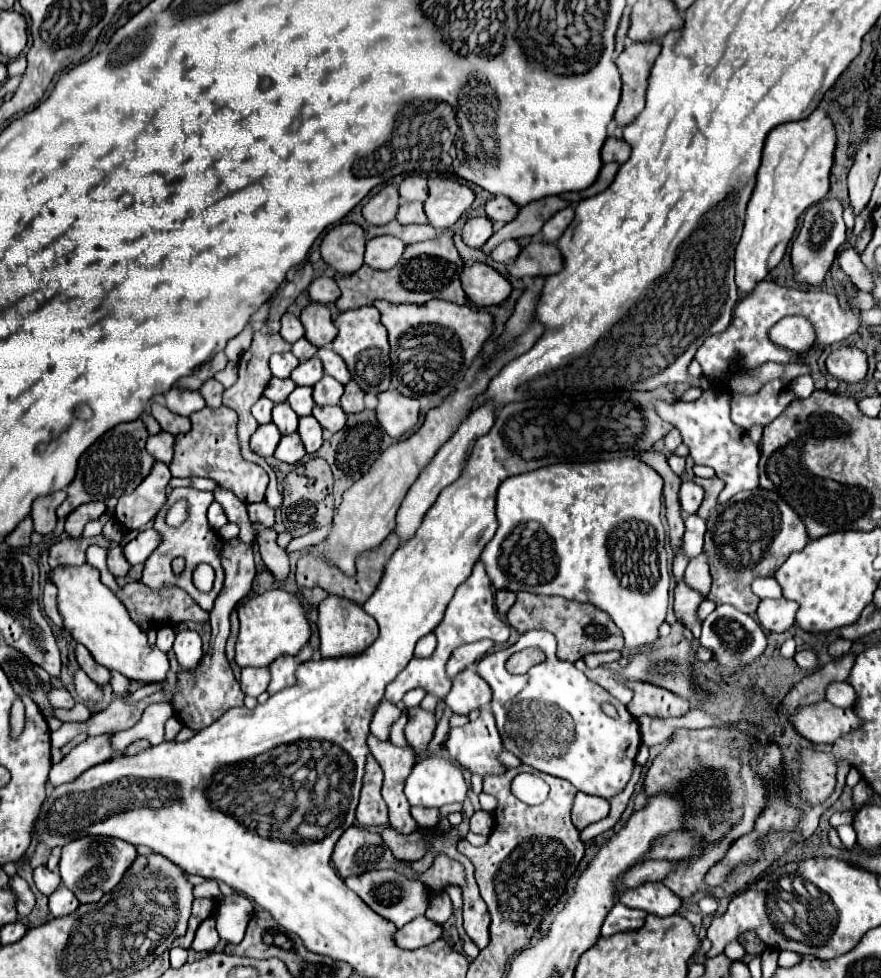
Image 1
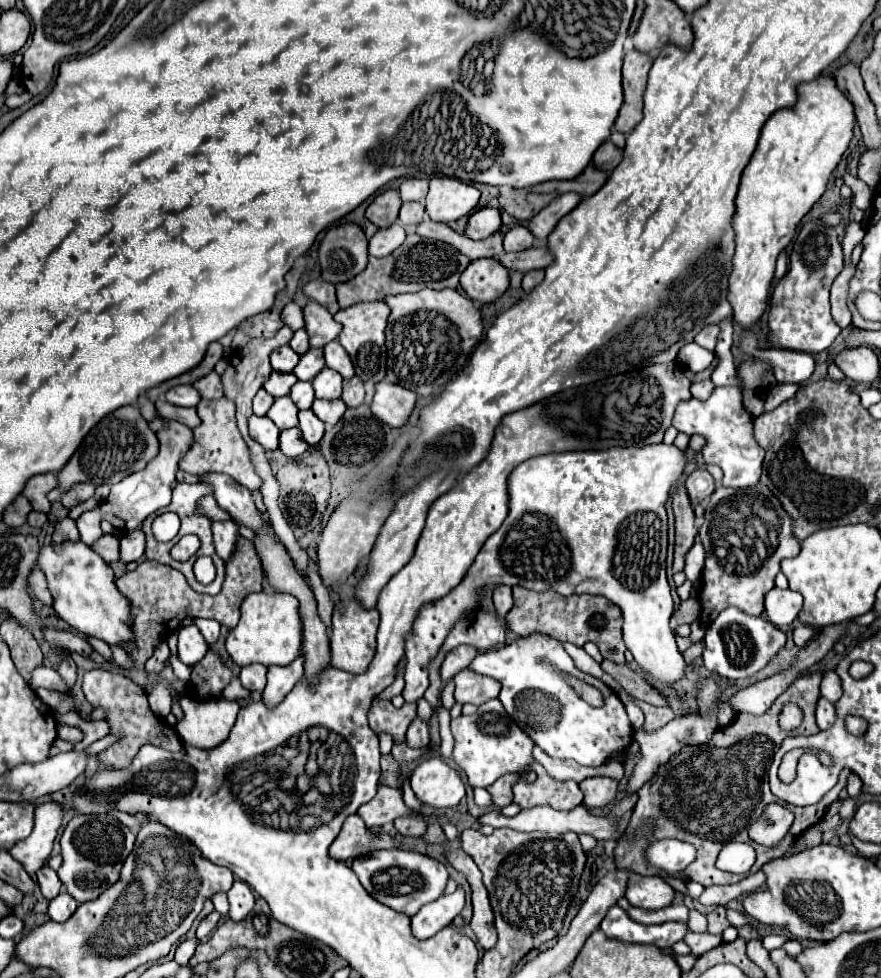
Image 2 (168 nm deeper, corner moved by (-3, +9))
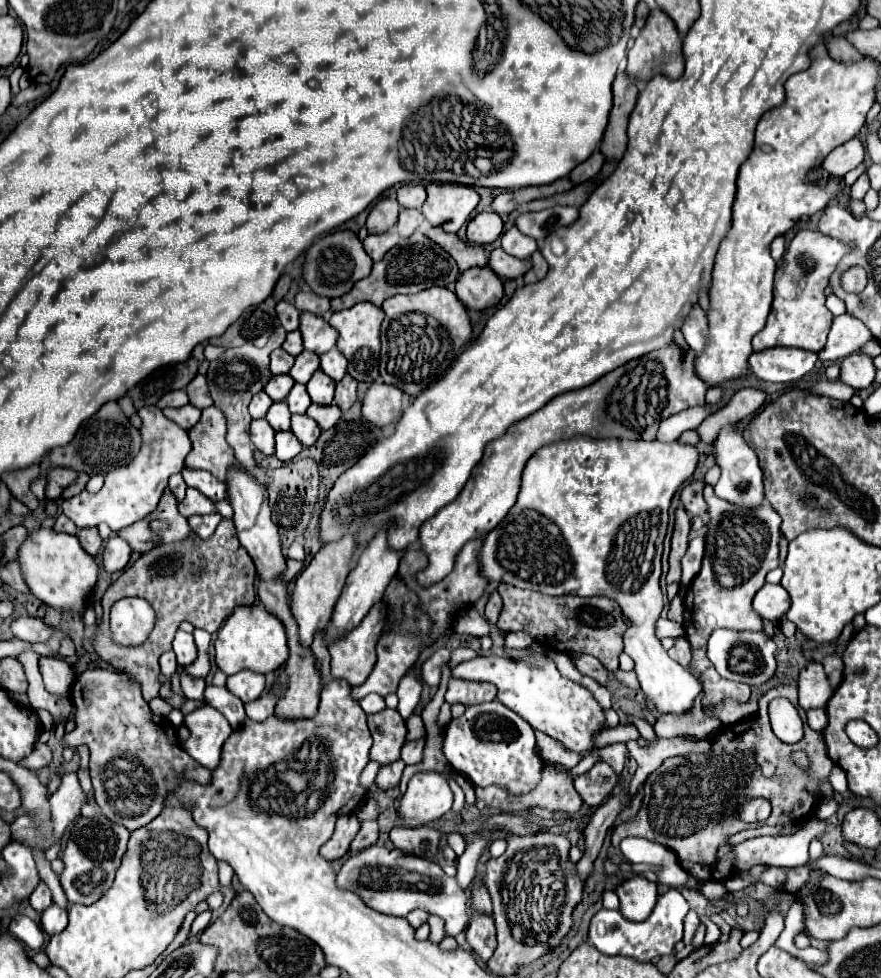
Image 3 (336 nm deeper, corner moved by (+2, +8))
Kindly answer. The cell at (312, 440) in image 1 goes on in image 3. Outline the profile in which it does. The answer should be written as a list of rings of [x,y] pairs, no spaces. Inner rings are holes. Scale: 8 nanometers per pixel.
[[[293,415],[293,417],[291,417],[291,431],[295,433],[295,437],[297,437],[305,447],[313,445],[313,443],[317,441],[319,433],[321,433],[319,425],[317,425],[311,417],[307,417],[307,415]]]

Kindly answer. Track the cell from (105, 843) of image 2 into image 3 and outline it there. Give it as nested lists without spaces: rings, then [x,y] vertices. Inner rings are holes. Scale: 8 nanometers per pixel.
[[[97,813],[95,817],[77,817],[67,827],[67,845],[63,849],[65,869],[59,875],[59,881],[69,903],[93,905],[101,899],[101,895],[113,885],[123,853],[127,851],[127,839],[129,831],[113,821],[107,821],[107,817],[103,817],[101,813]]]

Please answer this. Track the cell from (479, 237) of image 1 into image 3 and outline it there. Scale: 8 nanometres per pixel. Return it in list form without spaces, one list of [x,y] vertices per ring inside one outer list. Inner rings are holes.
[[[495,211],[477,213],[467,225],[467,241],[489,245],[503,233],[503,219]]]

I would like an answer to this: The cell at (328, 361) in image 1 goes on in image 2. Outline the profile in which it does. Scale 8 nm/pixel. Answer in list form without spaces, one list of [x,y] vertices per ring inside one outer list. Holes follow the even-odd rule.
[[[336,340],[324,346],[324,358],[326,358],[326,366],[336,370],[338,374],[342,374],[344,378],[352,378],[354,376],[354,368],[352,368],[352,362],[350,362],[350,356],[346,356],[346,350]]]

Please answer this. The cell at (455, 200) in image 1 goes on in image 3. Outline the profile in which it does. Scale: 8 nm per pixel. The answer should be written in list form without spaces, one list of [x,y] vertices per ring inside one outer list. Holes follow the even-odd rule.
[[[429,183],[423,215],[431,225],[457,233],[473,213],[477,203],[479,195],[473,187],[457,183]]]

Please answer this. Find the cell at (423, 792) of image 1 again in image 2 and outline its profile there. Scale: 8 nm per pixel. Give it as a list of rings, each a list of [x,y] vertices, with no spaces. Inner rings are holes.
[[[440,756],[424,758],[414,768],[410,782],[416,798],[432,808],[454,808],[466,796],[460,774]]]

